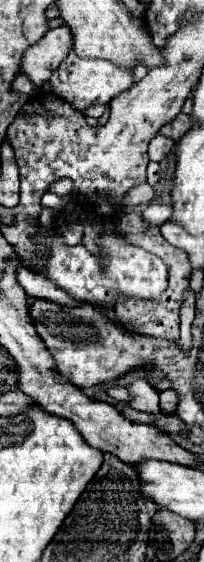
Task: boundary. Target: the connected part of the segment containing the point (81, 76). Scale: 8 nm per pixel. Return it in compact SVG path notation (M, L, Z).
M73 51L69 57L53 71L51 75L51 91L67 101L75 111L85 111L87 107L93 105L107 105L115 95L123 93L133 85L133 73L127 69L119 69L111 61L101 61L101 59L79 59Z

